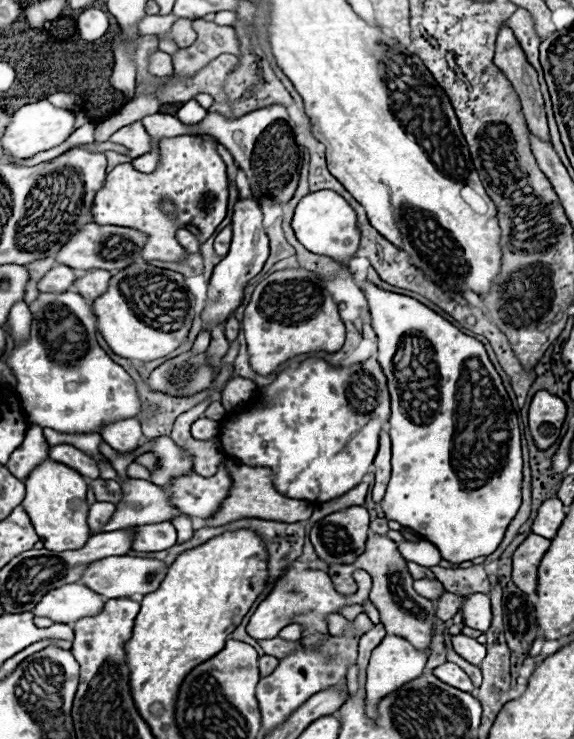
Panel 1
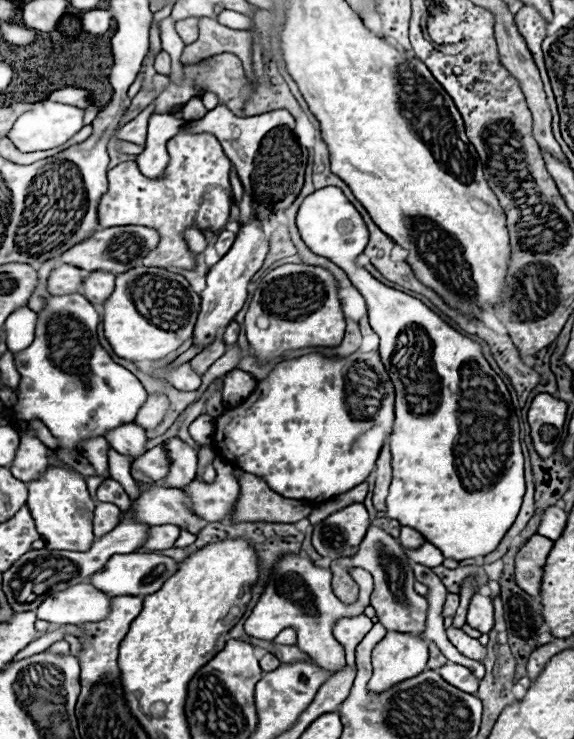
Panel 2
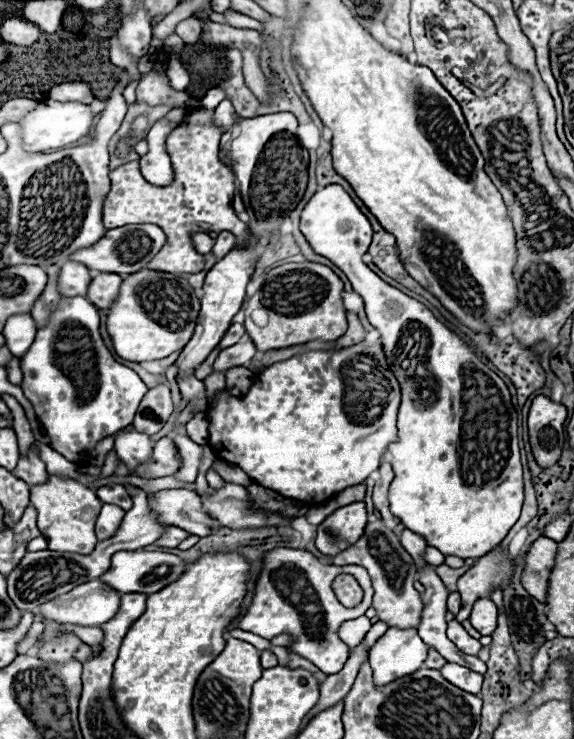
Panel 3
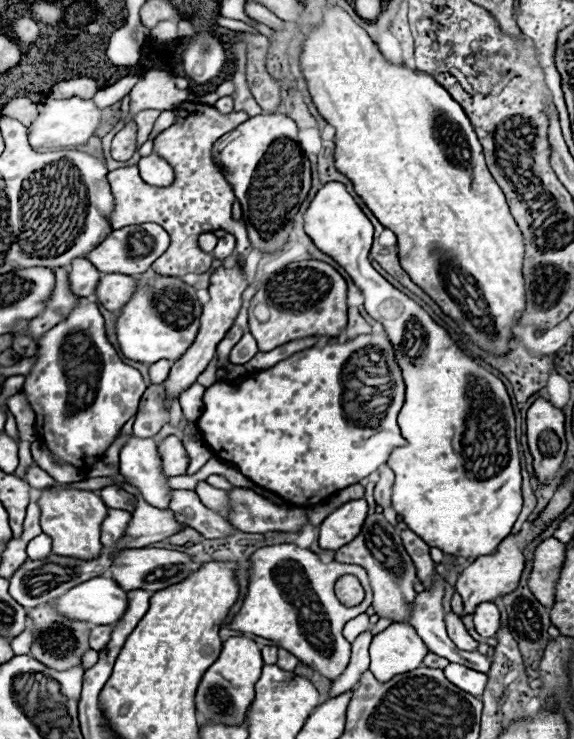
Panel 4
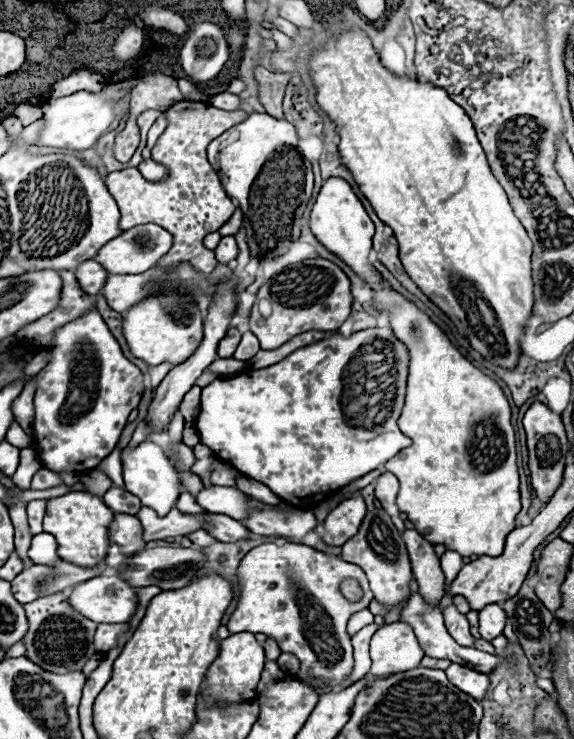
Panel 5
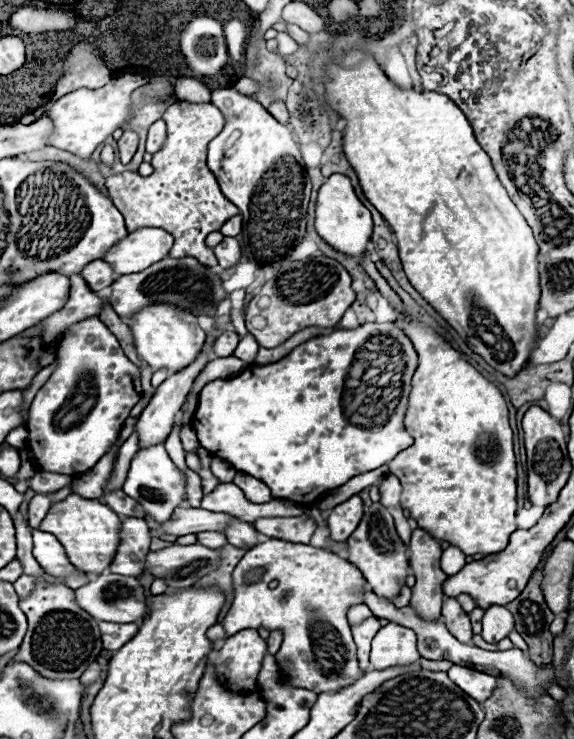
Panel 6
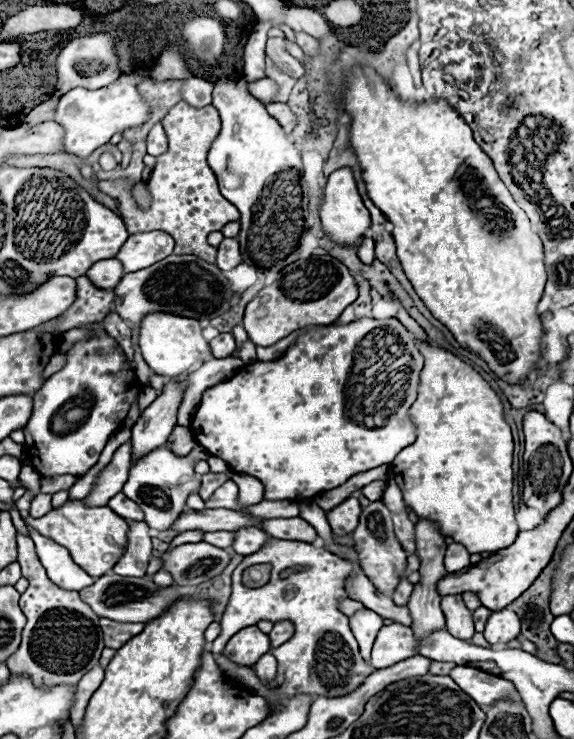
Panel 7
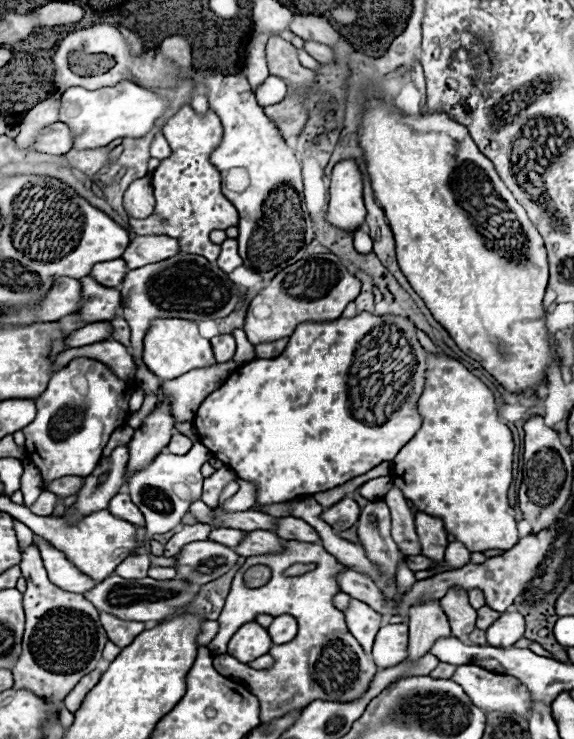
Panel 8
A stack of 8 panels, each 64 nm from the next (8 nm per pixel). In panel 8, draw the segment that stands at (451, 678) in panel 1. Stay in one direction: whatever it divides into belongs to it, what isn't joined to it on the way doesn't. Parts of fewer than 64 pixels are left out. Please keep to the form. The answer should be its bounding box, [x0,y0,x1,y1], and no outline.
[452,666,528,716]

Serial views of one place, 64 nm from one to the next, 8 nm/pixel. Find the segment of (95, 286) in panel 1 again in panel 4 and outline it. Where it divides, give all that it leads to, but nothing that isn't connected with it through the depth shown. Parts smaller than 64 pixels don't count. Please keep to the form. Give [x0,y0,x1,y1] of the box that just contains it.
[94,274,134,310]

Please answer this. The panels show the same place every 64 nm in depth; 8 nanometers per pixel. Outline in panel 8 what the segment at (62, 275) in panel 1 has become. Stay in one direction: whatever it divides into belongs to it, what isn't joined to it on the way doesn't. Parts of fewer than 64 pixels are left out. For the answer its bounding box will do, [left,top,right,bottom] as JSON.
[90,258,128,288]

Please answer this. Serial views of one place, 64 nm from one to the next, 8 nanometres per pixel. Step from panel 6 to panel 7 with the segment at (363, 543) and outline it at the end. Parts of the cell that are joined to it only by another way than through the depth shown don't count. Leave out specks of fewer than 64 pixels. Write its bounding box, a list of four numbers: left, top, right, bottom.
[352,502,408,594]

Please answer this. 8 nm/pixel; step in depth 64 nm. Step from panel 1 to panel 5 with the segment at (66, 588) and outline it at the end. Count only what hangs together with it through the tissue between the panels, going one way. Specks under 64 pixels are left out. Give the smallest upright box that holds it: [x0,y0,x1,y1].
[68,574,136,624]

